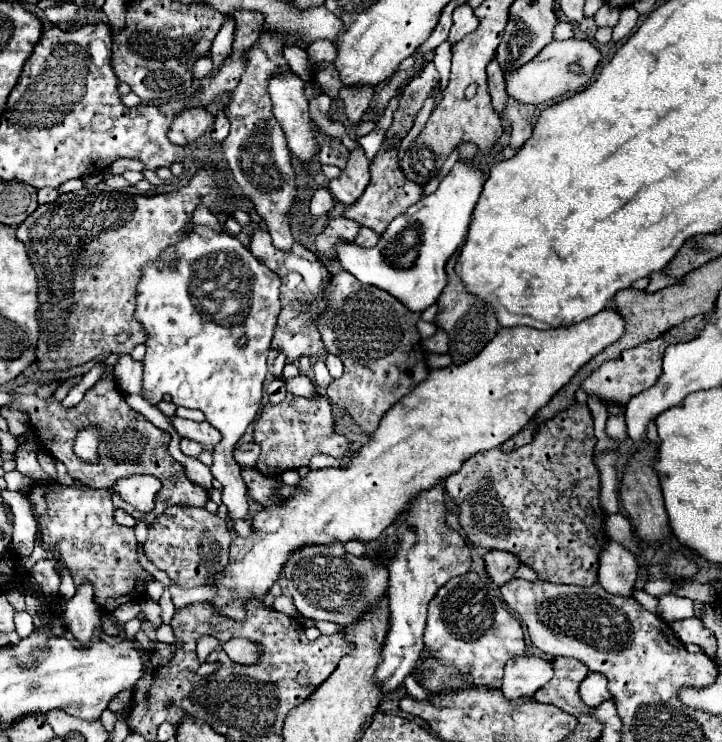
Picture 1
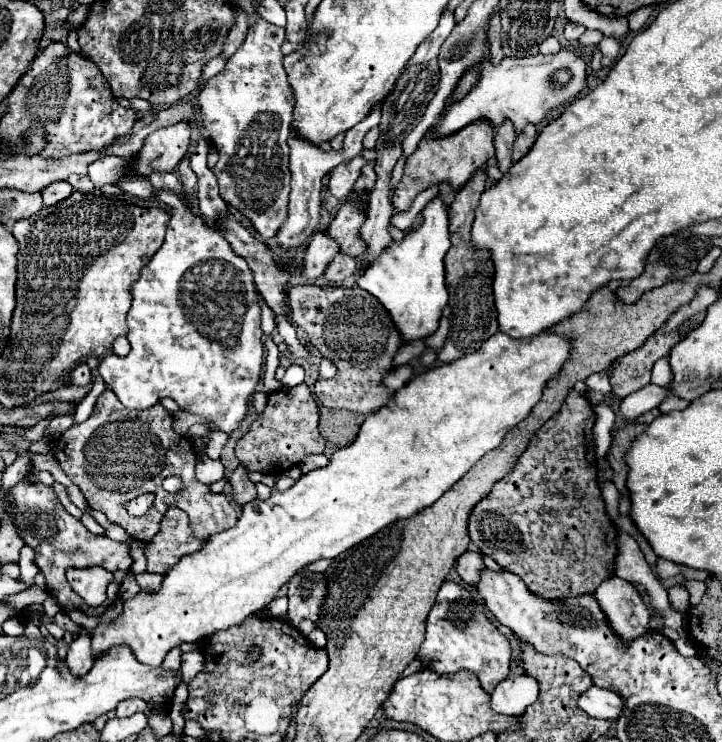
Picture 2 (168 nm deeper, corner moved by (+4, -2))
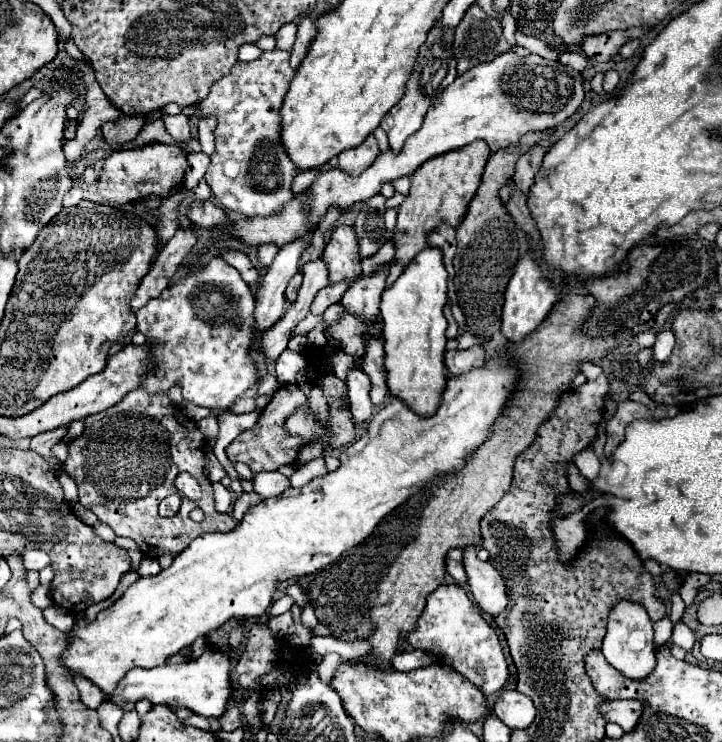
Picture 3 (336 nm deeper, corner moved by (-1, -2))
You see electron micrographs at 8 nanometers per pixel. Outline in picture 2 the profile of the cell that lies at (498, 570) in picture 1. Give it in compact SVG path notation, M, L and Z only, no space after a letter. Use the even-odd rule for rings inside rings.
M464 552L458 562L456 562L456 570L460 574L460 578L472 586L476 586L476 582L480 580L480 570L484 570L484 562L480 552Z

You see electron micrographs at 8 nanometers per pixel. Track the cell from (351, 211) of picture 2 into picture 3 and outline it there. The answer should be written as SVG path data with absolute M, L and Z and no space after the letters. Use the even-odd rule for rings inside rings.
M347 226L337 228L321 258L329 270L329 284L357 280L361 276L361 258L355 230Z

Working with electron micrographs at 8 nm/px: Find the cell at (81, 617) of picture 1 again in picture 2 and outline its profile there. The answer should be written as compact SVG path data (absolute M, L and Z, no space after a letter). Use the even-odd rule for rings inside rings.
M80 626L78 636L68 646L66 664L74 676L84 676L92 668L92 648L90 648L90 632Z

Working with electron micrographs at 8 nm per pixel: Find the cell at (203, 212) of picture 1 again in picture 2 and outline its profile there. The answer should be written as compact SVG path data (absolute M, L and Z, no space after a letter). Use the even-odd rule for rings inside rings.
M182 158L182 162L178 164L178 170L180 170L180 182L184 190L188 190L188 196L192 196L192 190L196 190L196 174L192 172L188 158Z

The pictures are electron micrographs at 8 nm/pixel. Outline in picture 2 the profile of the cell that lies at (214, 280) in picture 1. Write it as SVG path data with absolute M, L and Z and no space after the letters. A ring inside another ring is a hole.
M154 190L154 196L170 206L172 218L168 222L168 230L166 230L164 244L148 260L148 264L144 266L144 270L140 270L140 278L132 284L132 306L128 310L128 318L126 318L128 320L128 328L130 328L128 342L132 344L132 350L130 350L130 354L126 358L106 356L98 364L98 372L102 374L102 378L106 380L106 384L114 390L114 394L118 396L118 400L128 410L146 410L146 408L158 404L162 398L168 396L168 398L172 398L180 406L180 410L192 412L196 416L202 416L202 418L210 420L216 428L220 428L228 436L232 436L240 428L242 420L248 414L250 398L256 392L256 386L260 382L260 370L262 370L262 360L264 360L262 358L262 354L264 354L264 348L262 348L262 322L260 322L260 312L262 310L260 310L260 304L258 304L258 290L256 290L256 284L254 284L254 276L252 276L250 266L244 262L244 258L240 258L238 254L234 254L234 250L228 246L228 240L216 228L208 226L200 216L196 216L192 210L188 210L188 206L176 194L172 194L170 190ZM198 328L208 328L208 336L204 336Z

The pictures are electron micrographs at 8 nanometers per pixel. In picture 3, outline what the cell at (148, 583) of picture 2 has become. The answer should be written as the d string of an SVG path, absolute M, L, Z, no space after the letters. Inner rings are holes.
M145 556L145 558L143 558L143 562L141 562L141 566L139 566L139 576L159 574L159 572L161 572L161 568L159 568L157 558L149 558L149 556Z

